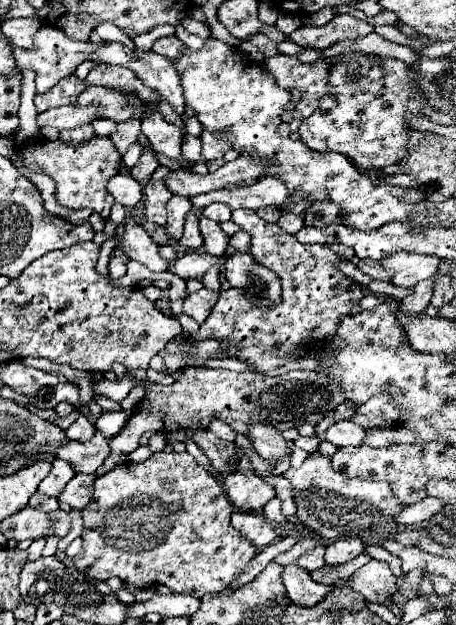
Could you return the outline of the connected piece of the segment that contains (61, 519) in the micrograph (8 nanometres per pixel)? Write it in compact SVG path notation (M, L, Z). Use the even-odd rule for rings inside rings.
M56 509L54 513L50 513L54 519L54 529L50 531L50 535L58 535L64 537L70 531L70 513L64 509Z

